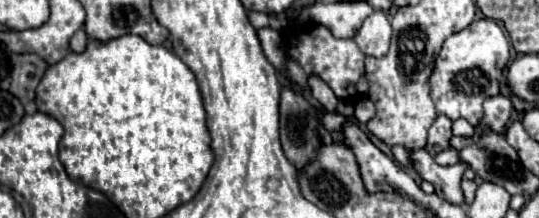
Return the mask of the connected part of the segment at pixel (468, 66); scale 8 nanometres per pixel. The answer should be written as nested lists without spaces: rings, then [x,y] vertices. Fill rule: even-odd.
[[[489,18],[475,20],[465,30],[451,34],[443,42],[429,76],[431,100],[437,116],[447,116],[451,120],[465,118],[469,124],[477,126],[483,118],[483,102],[499,94],[499,78],[509,60],[509,48],[511,44],[503,30]]]

